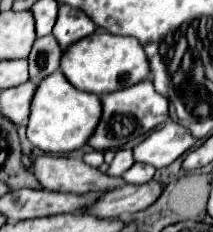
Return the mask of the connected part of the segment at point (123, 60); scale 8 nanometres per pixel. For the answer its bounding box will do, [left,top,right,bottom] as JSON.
[60,32,150,96]

